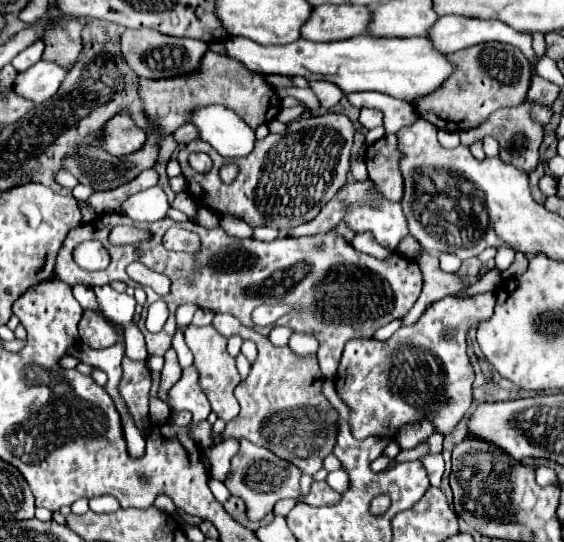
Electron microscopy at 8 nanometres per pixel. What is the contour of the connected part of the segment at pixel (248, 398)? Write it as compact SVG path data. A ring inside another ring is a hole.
M216 314L212 324L220 334L238 334L256 342L258 348L250 374L236 386L234 394L240 402L240 414L226 424L224 438L246 438L292 462L304 474L316 474L324 458L334 450L338 436L338 412L322 394L324 376L318 358L298 356L288 346L278 348L230 314Z

